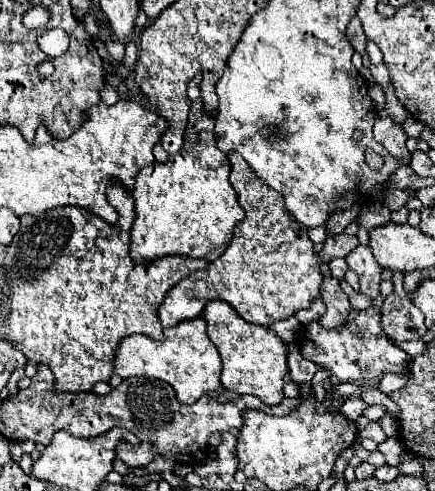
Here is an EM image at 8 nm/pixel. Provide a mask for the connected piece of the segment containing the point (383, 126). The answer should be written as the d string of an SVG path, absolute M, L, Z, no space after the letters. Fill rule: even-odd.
M383 111L377 115L377 121L375 121L375 139L377 143L381 143L393 157L399 159L401 165L409 165L409 159L411 159L411 153L407 151L405 147L405 133L399 125L393 123L393 119Z

